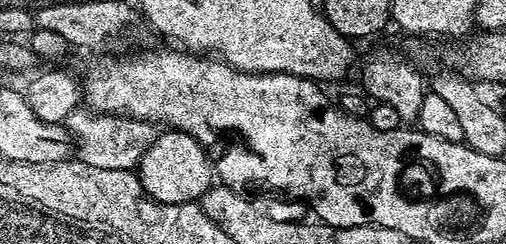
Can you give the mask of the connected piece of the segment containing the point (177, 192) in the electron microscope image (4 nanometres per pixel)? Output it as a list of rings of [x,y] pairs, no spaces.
[[[179,131],[157,132],[152,146],[142,155],[138,176],[145,194],[164,205],[199,202],[202,194],[214,184],[212,162],[209,161],[204,146],[199,145],[188,133]]]

